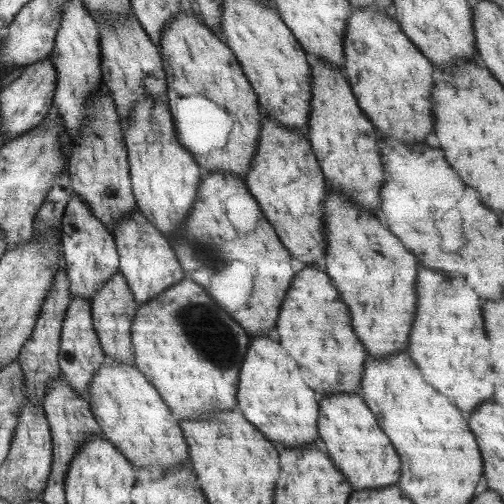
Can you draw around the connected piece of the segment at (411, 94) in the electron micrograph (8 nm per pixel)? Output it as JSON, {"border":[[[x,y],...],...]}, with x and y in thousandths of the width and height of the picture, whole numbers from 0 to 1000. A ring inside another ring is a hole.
{"border":[[[698,16],[679,77],[679,145],[718,224],[764,278],[839,282],[859,254],[855,175],[859,131],[796,63],[772,26]]]}

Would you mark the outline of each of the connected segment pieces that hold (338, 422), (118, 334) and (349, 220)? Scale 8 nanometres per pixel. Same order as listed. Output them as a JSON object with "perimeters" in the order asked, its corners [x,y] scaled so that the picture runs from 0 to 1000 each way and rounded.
{"perimeters":[[[[673,782],[641,790],[633,798],[629,849],[633,869],[645,881],[649,905],[661,913],[669,933],[688,948],[698,972],[784,962],[792,948],[792,905],[784,901],[768,865],[752,853],[740,821],[708,786]]],[[[228,540],[224,548],[218,548],[218,554],[210,556],[210,562],[202,563],[192,579],[187,579],[177,601],[183,645],[212,716],[266,726],[258,651],[272,611],[244,546]]],[[[647,375],[641,393],[643,425],[643,474],[647,476],[645,544],[657,554],[673,593],[685,601],[692,627],[696,627],[696,651],[728,702],[738,710],[776,706],[782,698],[796,698],[808,687],[812,651],[819,643],[819,619],[823,619],[823,548],[827,548],[827,520],[819,504],[812,504],[796,478],[780,468],[766,452],[756,448],[736,425],[696,409],[688,397],[681,397],[677,385],[655,381]]]]}

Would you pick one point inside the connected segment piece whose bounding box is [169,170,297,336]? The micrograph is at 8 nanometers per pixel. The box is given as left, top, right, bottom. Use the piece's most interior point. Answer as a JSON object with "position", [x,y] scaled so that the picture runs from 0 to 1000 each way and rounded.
{"position":[444,444]}

